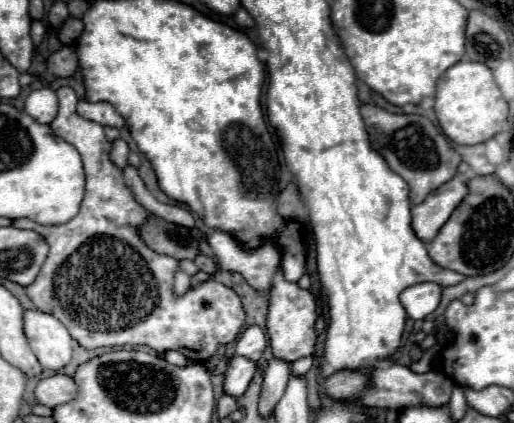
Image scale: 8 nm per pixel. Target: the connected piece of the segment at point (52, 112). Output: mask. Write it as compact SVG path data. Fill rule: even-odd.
M48 87L32 91L26 97L24 111L30 117L34 117L34 121L38 121L38 123L50 123L56 117L56 113L58 113L58 97Z

